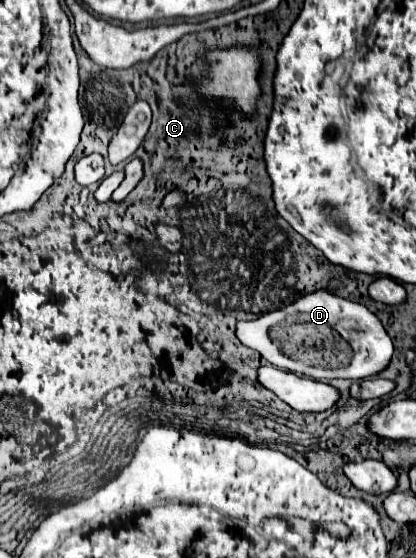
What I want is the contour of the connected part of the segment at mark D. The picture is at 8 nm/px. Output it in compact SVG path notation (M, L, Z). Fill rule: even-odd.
M315 291L291 305L265 313L255 321L239 321L237 339L257 351L277 369L307 375L315 381L367 379L381 373L393 355L393 343L381 321L359 303L337 297L329 291Z

